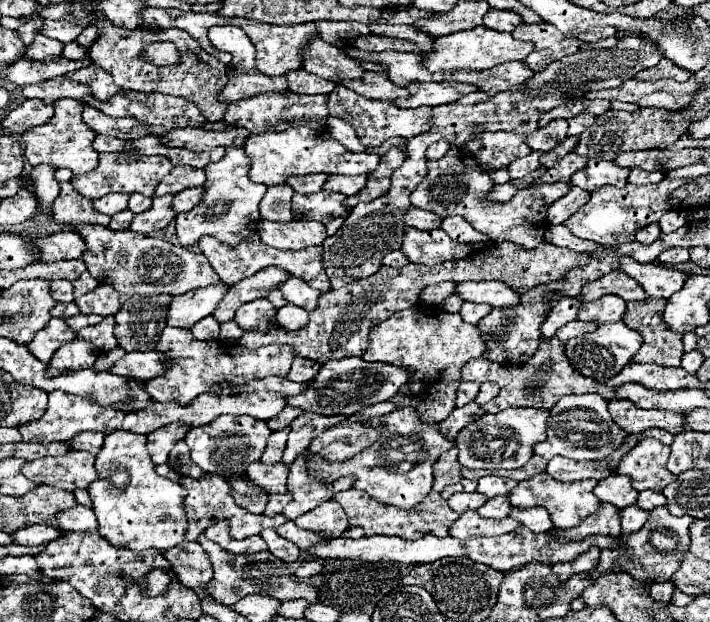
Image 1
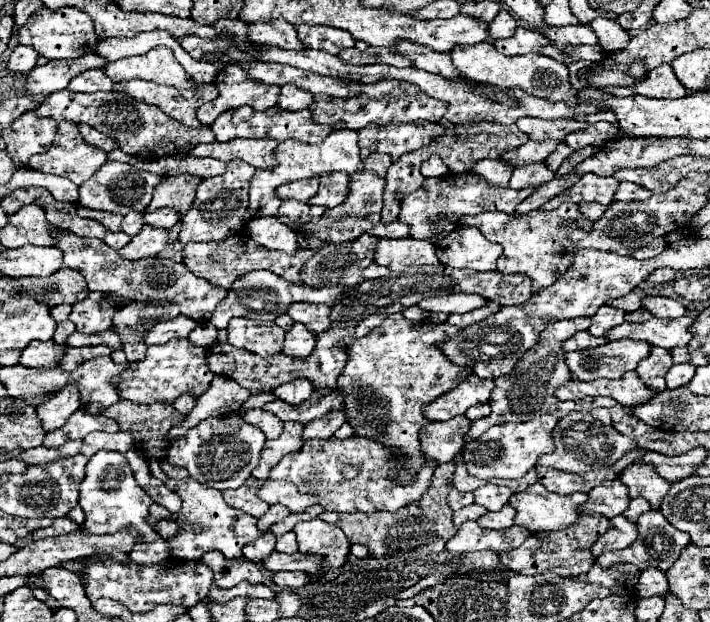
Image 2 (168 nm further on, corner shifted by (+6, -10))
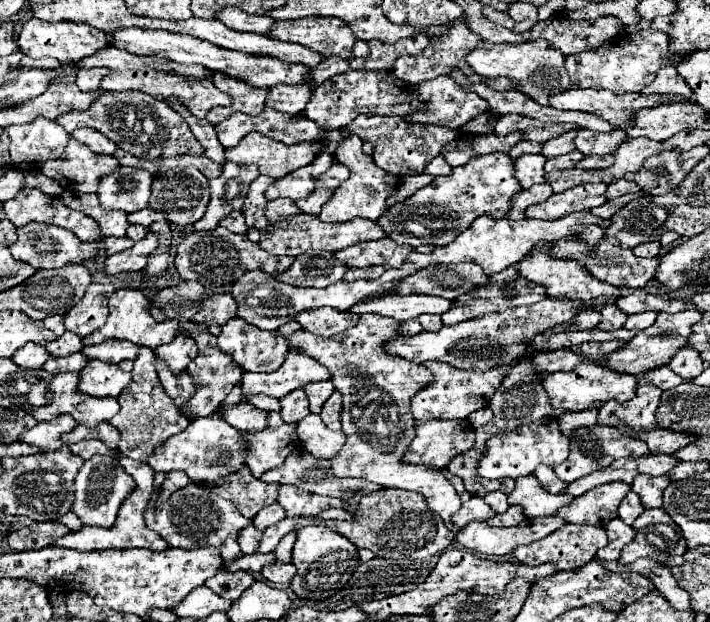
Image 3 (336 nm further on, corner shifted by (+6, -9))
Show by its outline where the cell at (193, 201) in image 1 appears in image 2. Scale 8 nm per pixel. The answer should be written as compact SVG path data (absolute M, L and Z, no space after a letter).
M161 208L161 210L155 210L155 212L145 212L143 214L143 222L153 226L153 228L165 228L169 230L173 224L179 222L179 214L175 210L169 210L169 208Z

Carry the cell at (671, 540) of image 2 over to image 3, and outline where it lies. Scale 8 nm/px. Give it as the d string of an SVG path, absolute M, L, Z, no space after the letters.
M647 509L633 523L635 539L623 547L617 563L631 565L641 557L665 563L687 551L677 523L663 509Z

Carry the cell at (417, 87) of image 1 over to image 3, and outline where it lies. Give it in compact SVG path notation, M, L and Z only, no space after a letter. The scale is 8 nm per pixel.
M347 71L347 73L339 73L335 77L329 77L327 81L323 81L319 87L313 89L311 101L305 107L305 117L315 121L323 131L329 129L337 129L337 127L345 127L349 125L355 117L359 115L379 115L379 117L409 117L409 113L417 113L417 109L421 109L421 101L417 101L417 85L411 85L407 81L401 81L395 77L393 71Z

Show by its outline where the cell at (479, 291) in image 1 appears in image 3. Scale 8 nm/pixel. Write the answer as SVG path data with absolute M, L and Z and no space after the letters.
M387 295L387 297L375 299L375 301L369 301L369 303L353 305L349 311L359 313L359 315L377 313L377 315L393 317L397 321L407 321L407 319L419 317L423 313L443 315L451 307L451 303L453 301L449 301L445 297L433 297L433 295L407 295L407 297Z

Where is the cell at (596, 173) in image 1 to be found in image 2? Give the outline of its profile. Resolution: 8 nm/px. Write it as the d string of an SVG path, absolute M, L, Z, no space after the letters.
M585 174L581 176L565 194L559 194L559 198L553 198L541 206L541 210L555 210L563 202L599 202L599 204L611 204L613 194L617 190L619 182L615 178L601 178L597 174Z

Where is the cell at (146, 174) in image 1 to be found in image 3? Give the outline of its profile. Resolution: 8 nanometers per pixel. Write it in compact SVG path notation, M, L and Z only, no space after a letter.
M117 167L113 173L101 177L99 187L97 187L97 197L99 197L103 209L121 209L125 213L141 211L141 209L145 209L149 205L151 183L153 183L153 175L149 171L145 171L145 169Z

